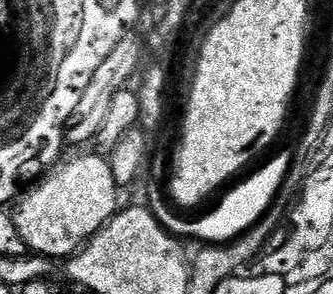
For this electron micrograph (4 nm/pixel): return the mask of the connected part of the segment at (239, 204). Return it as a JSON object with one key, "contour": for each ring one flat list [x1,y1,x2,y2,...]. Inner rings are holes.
{"contour":[[276,149,270,155,272,158,256,174,248,173,246,175,248,178,244,182,236,181,226,191,228,194,208,214,203,214,200,218,191,218,188,222,181,223,178,233,184,239,196,238,197,241,203,242,199,244,226,244,231,239,238,238,240,234,244,234,249,227,254,226,268,208,271,207,276,196,284,189,283,181,286,180,287,173,291,170,290,152,287,150,278,150]]}

